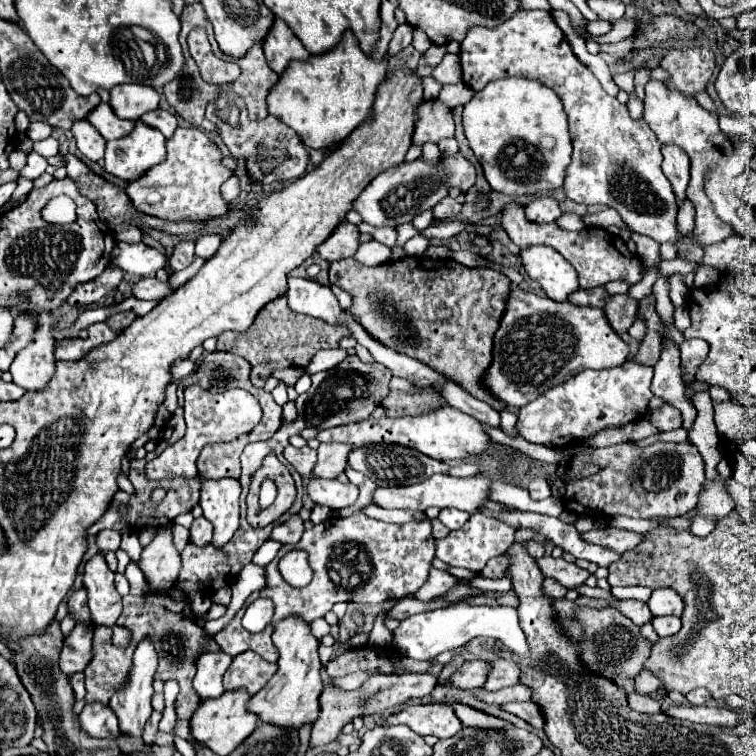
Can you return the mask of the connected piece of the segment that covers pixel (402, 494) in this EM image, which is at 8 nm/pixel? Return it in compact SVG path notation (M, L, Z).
M433 475L421 483L415 483L411 487L389 487L389 489L383 489L383 487L377 487L371 495L371 501L383 509L415 509L415 511L425 511L429 507L439 507L439 509L445 509L445 507L455 507L455 509L461 509L461 511L467 511L467 513L477 513L479 507L483 503L487 503L487 489L489 485L493 483L491 477L487 475L473 475L473 477L465 477L465 479L459 479L459 477L449 477L449 475Z

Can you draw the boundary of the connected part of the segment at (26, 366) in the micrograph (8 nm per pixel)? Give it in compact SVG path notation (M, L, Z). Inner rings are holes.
M5 305L5 309L11 315L19 313L31 313L37 317L37 333L33 341L23 347L13 363L11 363L11 375L13 383L27 389L27 391L39 391L51 381L55 373L55 339L53 339L53 327L59 323L59 319L49 311L37 311L37 309L21 309L19 305Z

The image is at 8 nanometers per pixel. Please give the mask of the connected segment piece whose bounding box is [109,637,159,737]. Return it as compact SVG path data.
M143 637L133 653L133 665L129 669L129 677L127 681L123 683L121 691L115 691L115 695L111 697L109 705L111 709L115 709L115 715L119 719L119 727L121 727L121 733L123 735L135 735L135 737L141 737L141 729L147 721L147 717L151 715L151 695L153 695L153 675L157 671L157 661L159 661L159 655L153 647L153 639L151 637Z

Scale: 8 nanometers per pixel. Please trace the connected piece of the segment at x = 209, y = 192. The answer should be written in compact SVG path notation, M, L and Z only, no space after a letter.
M179 127L175 137L167 141L165 163L127 185L127 195L137 211L167 221L209 221L221 217L229 207L219 189L233 175L233 171L223 165L223 159L223 151L205 131L197 127Z

